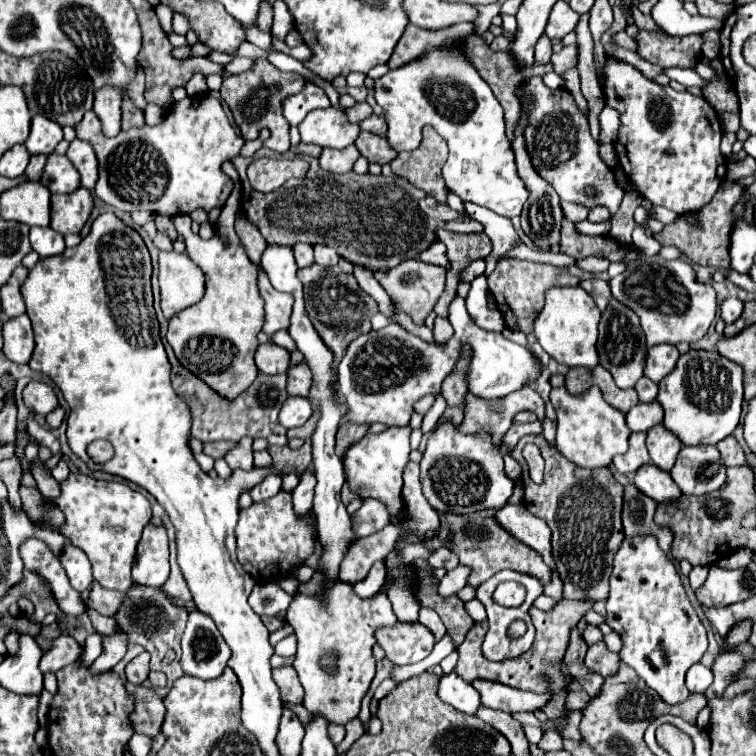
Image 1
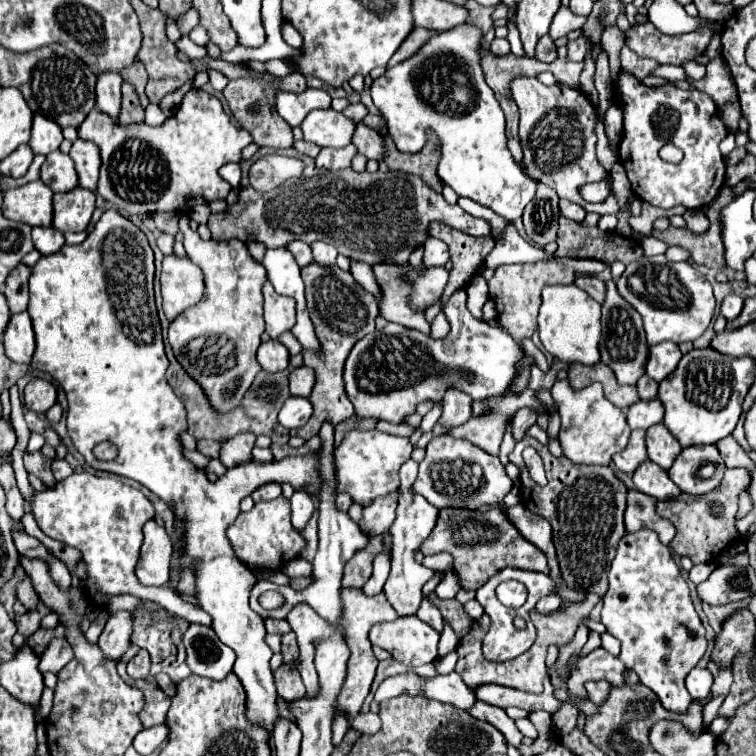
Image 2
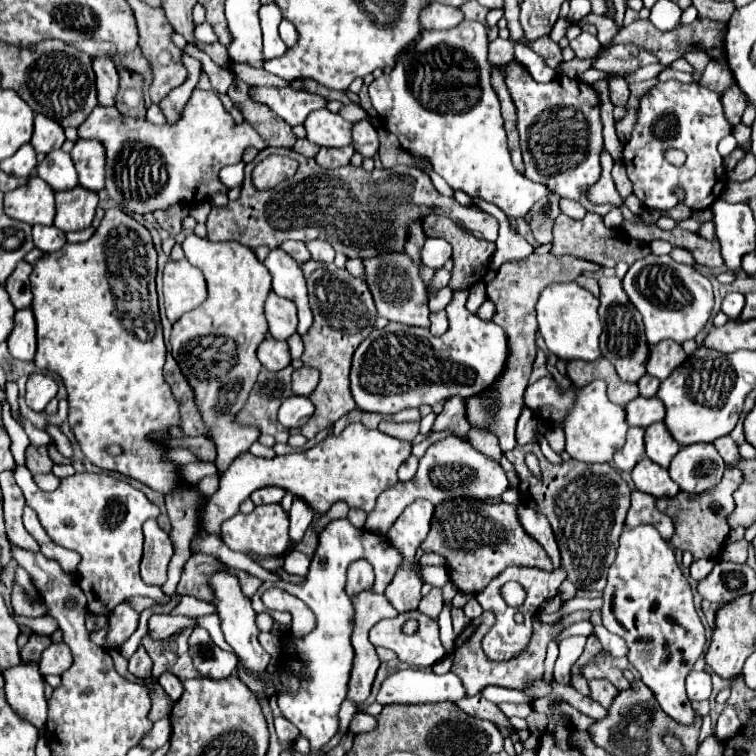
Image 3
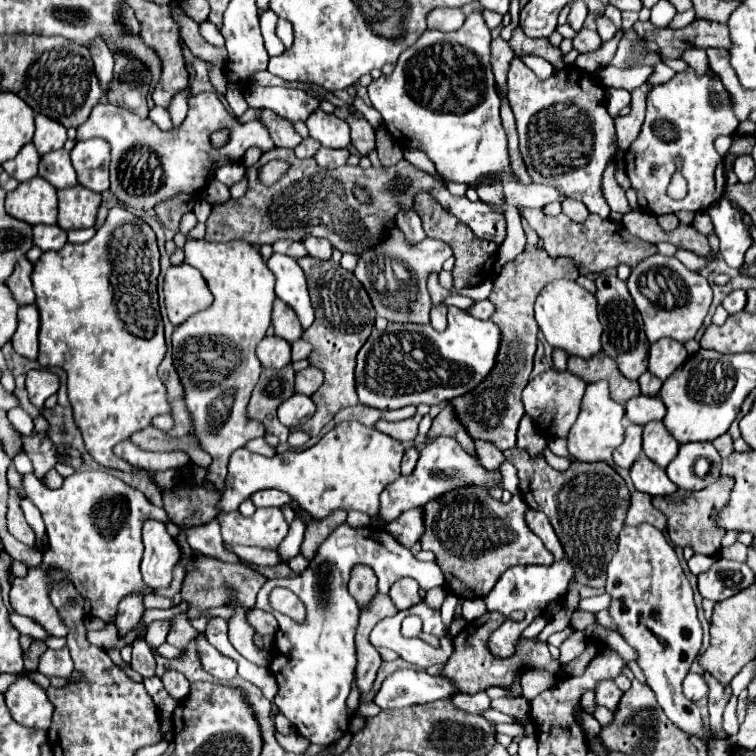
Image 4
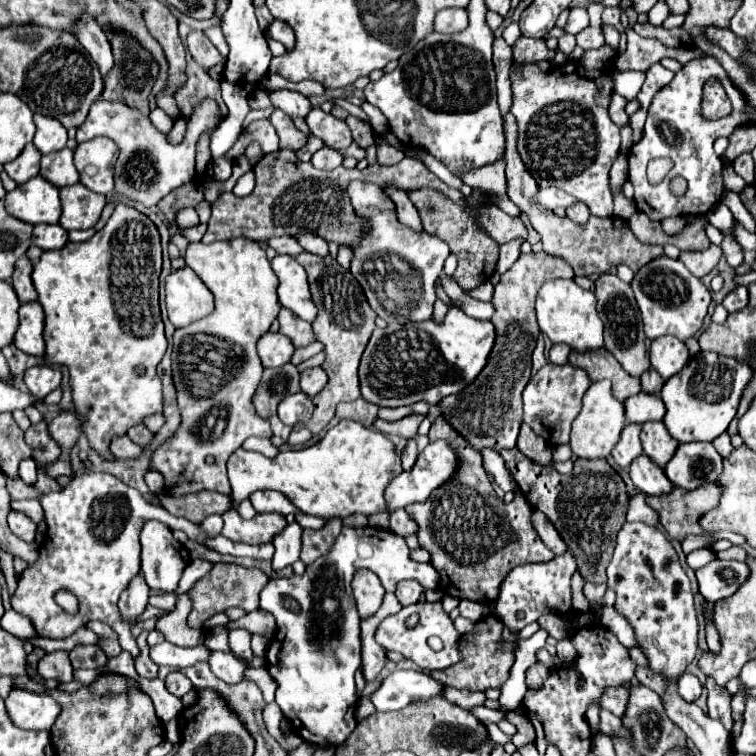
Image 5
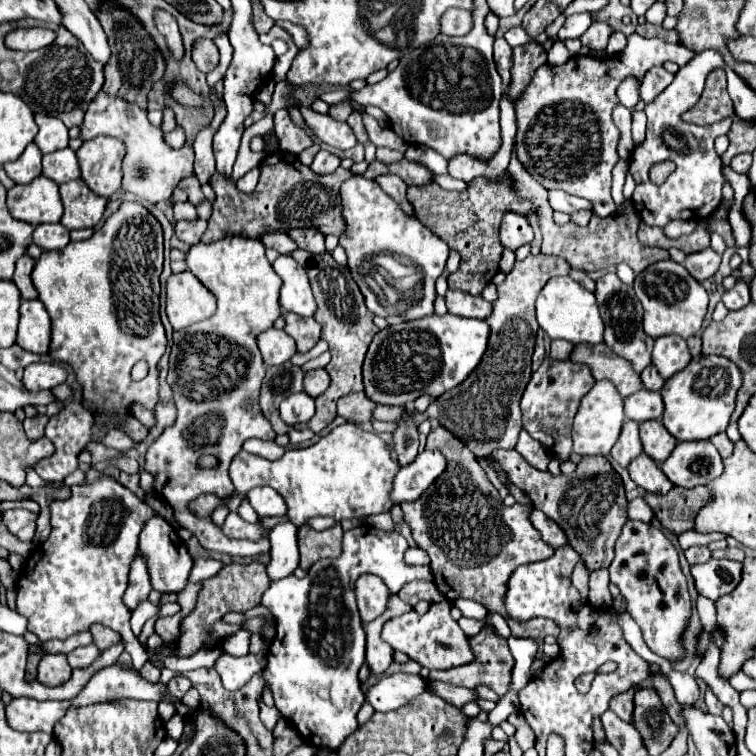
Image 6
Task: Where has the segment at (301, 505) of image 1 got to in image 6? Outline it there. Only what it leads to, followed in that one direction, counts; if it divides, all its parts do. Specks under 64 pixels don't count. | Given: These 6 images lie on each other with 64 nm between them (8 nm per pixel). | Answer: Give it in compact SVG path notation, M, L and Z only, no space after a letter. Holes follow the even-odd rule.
M288 520L278 522L270 532L270 562L268 576L270 580L288 578L298 568L298 528Z

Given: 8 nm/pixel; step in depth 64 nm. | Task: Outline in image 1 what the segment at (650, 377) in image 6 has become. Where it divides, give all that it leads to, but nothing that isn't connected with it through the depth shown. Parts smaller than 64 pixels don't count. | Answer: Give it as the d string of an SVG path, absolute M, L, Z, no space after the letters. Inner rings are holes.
M642 376L642 378L636 382L636 392L638 392L638 396L640 396L640 402L652 402L652 400L656 400L658 384L652 382L652 380L646 380L646 376Z

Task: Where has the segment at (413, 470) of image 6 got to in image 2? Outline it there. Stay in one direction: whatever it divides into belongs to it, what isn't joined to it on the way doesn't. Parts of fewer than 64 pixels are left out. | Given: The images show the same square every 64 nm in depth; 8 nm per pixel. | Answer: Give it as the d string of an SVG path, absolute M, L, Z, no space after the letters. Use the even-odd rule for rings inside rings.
M440 434L434 438L426 456L420 462L420 472L412 484L412 492L424 496L436 508L484 508L500 506L502 498L510 492L512 480L508 478L498 456L490 456L468 440ZM400 490L380 496L370 504L370 508L364 508L364 516L360 520L362 532L366 532L368 536L378 536L388 532L396 518L394 512L398 508L398 498L400 498Z

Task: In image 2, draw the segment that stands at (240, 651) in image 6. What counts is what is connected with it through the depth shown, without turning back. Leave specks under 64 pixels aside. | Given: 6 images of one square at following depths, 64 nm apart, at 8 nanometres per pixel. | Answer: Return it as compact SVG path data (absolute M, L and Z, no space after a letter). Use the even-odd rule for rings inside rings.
M110 208L82 244L66 244L60 252L42 256L32 268L28 304L28 314L36 332L32 366L56 378L64 388L70 404L68 432L84 460L96 470L114 472L140 482L172 506L176 516L184 520L186 550L182 566L200 560L196 598L202 610L214 618L214 632L218 638L236 652L234 674L248 694L250 720L272 732L274 718L278 718L278 694L268 664L272 650L264 642L266 628L262 618L248 606L248 596L256 578L236 560L226 528L240 514L242 498L250 496L266 482L290 484L294 490L304 488L316 498L322 482L318 472L320 452L288 456L278 462L250 460L226 470L216 484L210 484L202 470L184 460L178 434L186 430L186 410L166 382L168 358L162 334L154 334L150 344L132 340L126 332L138 332L138 320L130 316L114 290L106 286L102 240L106 240L110 228L130 228L130 232L136 232L136 226L126 216ZM350 430L342 444L334 448L334 468L336 468L336 494L350 494L352 502L360 506L372 504L374 498L394 492L400 486L398 470L410 458L412 444L408 438L384 434L378 430ZM102 440L110 440L118 446L118 456L114 460L98 460L94 456L92 450Z

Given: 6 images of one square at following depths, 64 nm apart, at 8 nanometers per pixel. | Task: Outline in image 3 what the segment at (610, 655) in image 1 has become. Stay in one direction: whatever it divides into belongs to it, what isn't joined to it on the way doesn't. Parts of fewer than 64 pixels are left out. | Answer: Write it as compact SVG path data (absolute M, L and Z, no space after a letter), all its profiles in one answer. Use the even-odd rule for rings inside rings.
M600 652L592 658L592 662L584 668L582 676L586 680L592 680L592 678L606 678L610 680L618 690L626 690L630 688L630 682L624 678L622 670L628 668L634 674L636 680L640 680L641 676L639 672L628 662L628 658L614 658L606 652Z

